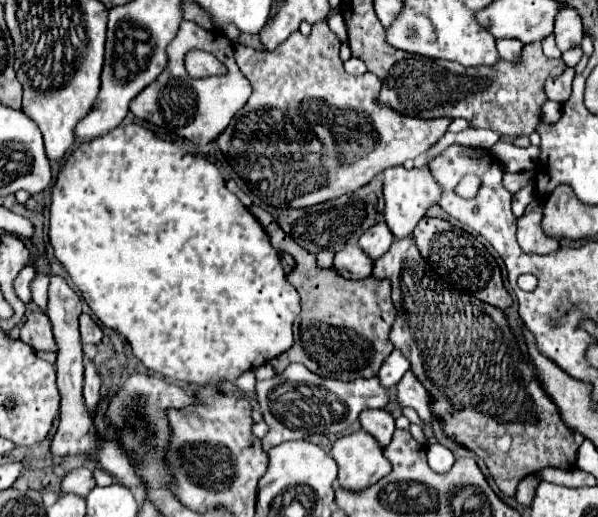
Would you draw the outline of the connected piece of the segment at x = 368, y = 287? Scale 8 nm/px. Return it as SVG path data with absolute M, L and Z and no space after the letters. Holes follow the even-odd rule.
M251 206L249 210L265 226L273 246L291 254L297 262L291 274L287 274L287 280L301 296L301 316L293 326L295 346L277 360L271 360L277 374L281 374L291 362L301 362L317 376L337 378L343 382L377 376L383 360L393 352L393 344L389 340L389 332L395 322L391 282L383 282L373 276L363 280L347 280L335 268L319 268L315 254L303 250L295 240L291 240L267 210L259 206ZM353 332L365 340L353 340Z

